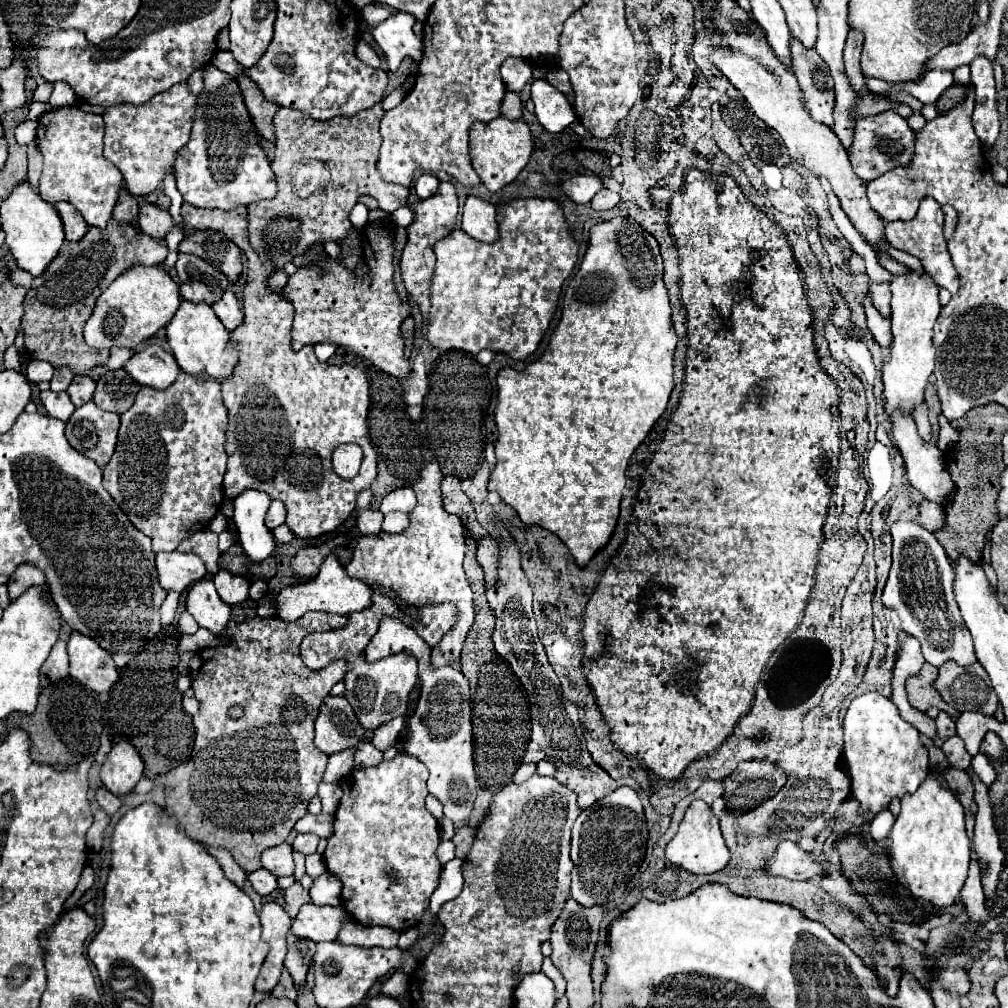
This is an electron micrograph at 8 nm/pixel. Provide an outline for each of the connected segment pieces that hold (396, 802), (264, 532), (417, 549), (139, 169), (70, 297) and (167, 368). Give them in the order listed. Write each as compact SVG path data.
M396 754L392 760L364 768L362 776L364 780L350 776L340 784L344 788L344 796L334 816L334 832L328 838L324 862L328 872L338 876L342 882L342 904L352 920L364 926L388 926L404 932L414 928L420 920L420 914L428 908L442 870L436 858L436 848L440 844L438 820L424 806L428 796L428 768L414 756Z
M244 490L232 500L234 522L240 532L240 546L252 562L260 562L278 552L276 540L264 522L270 496L260 490Z
M430 462L422 468L414 492L418 496L416 508L410 512L410 528L402 534L386 534L374 538L360 538L354 548L352 560L344 566L348 576L364 580L368 586L382 586L384 590L394 592L402 602L410 606L432 606L450 602L458 608L458 622L448 630L444 640L432 648L430 664L432 668L450 666L460 662L460 650L466 640L466 634L474 622L474 604L472 588L466 582L462 560L466 552L466 542L462 538L462 524L458 516L452 516L442 506L440 492L442 472L436 462Z
M176 84L168 92L156 94L142 106L110 106L104 112L104 156L116 164L122 172L128 192L134 196L146 196L162 182L164 172L176 158L176 152L190 138L192 116L196 108L196 96L186 84Z
M110 220L108 222L108 226L104 228L104 230L98 230L98 228L88 228L88 232L86 232L86 236L80 240L80 242L64 242L62 244L62 248L60 248L60 252L56 254L56 258L52 260L52 264L44 270L44 274L40 274L38 278L34 278L32 280L32 286L30 286L30 290L28 290L28 294L26 294L26 300L24 300L24 316L22 316L22 330L24 330L24 342L26 342L26 350L30 352L30 356L34 358L34 360L46 360L46 362L50 362L54 368L70 368L70 370L74 370L76 374L90 374L96 366L102 366L102 364L106 364L108 360L110 360L110 350L105 350L106 353L109 351L108 356L104 356L104 354L98 354L96 350L92 350L92 348L88 348L86 344L84 344L84 336L82 336L82 332L84 332L84 324L86 324L86 320L88 320L88 316L92 314L92 310L94 310L94 304L96 304L96 298L104 292L104 288L108 288L108 284L112 284L112 280L116 280L126 268L130 268L132 264L146 264L146 266L156 266L156 264L160 264L160 262L164 262L164 258L166 258L166 254L168 254L168 248L166 248L166 242L164 240L156 240L156 238L152 238L152 236L148 236L148 234L144 234L144 232L136 232L136 228L132 226L132 224L120 224L120 222L116 222L116 220Z
M148 346L136 352L124 364L124 370L136 378L138 384L152 388L168 388L180 372L174 356L160 346Z

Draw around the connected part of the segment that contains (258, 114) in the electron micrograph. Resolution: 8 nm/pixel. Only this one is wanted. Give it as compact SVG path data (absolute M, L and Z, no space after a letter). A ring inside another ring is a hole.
M240 76L238 78L238 84L242 88L242 94L244 94L244 102L248 106L248 112L258 128L258 132L264 136L264 138L270 140L275 144L275 129L273 125L274 114L278 110L276 104L268 102L262 92L258 90L258 86L246 78L246 76Z

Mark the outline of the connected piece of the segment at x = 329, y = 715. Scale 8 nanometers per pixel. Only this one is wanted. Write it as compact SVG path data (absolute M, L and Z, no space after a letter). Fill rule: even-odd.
M326 696L322 700L316 718L316 738L314 744L326 752L334 754L354 746L366 730L358 724L356 714L344 696Z

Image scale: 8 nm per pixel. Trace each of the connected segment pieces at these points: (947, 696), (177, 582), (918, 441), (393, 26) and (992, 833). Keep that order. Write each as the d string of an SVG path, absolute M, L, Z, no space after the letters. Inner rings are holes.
M944 662L940 666L940 674L934 682L934 688L958 712L974 710L992 716L998 706L998 696L992 690L990 678L980 662L970 666Z
M180 552L156 554L156 570L160 586L174 592L182 592L206 576L206 568L198 556Z
M896 414L894 416L894 440L896 440L896 446L906 462L906 476L908 476L908 482L930 502L936 502L936 504L948 504L948 500L952 500L952 480L948 476L948 468L944 464L944 452L940 452L936 446L924 442L920 436L918 436L918 430L916 430L916 424L912 418L906 418L906 416L900 416Z
M404 12L392 14L388 20L384 20L374 28L362 22L362 30L370 30L376 44L386 54L390 72L396 72L404 56L410 56L414 60L422 58L422 42L414 34L416 22L418 20L414 16L408 16Z
M972 776L974 782L974 802L978 804L976 812L976 826L974 826L974 852L978 856L978 868L980 868L980 878L984 886L984 894L992 896L996 890L998 874L1004 864L1004 852L998 842L998 834L994 828L994 818L992 818L992 808L990 800L986 796L986 786Z

